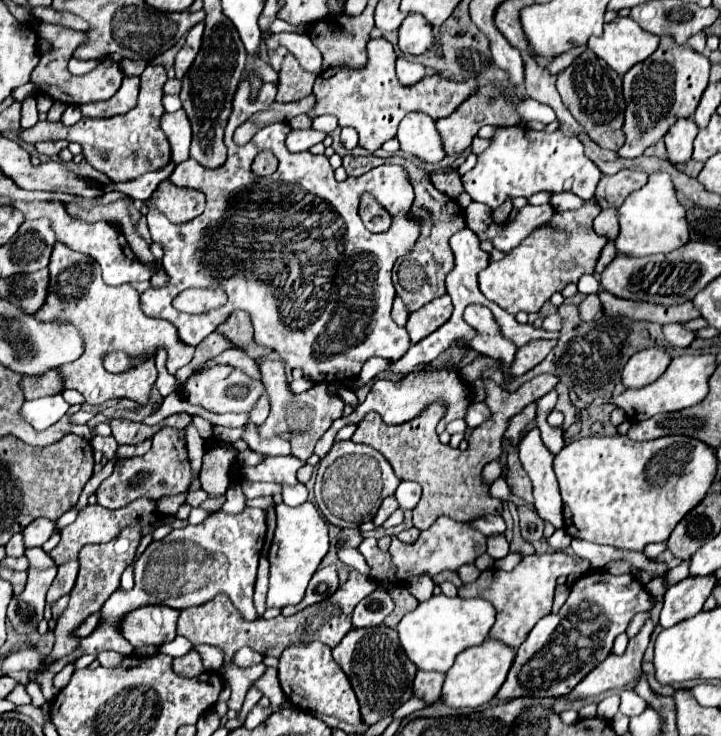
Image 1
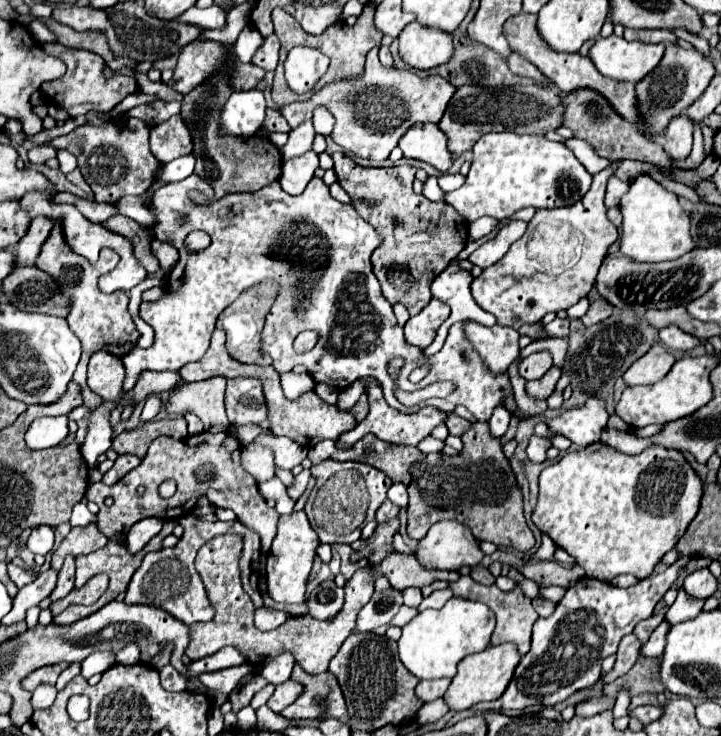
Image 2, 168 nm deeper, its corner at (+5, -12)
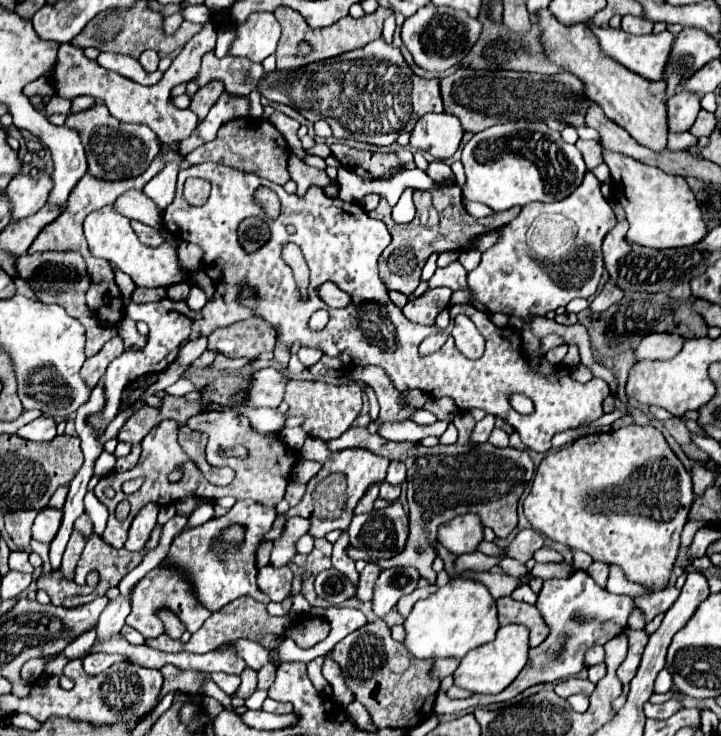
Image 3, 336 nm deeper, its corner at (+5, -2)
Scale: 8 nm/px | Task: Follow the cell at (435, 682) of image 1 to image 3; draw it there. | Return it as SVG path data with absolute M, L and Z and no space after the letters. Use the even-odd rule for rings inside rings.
M456 658L436 660L434 666L432 666L432 670L430 670L430 676L436 678L436 680L442 680L442 678L446 678L446 676L452 676L454 670L458 668L458 664L460 664L460 660L456 660Z

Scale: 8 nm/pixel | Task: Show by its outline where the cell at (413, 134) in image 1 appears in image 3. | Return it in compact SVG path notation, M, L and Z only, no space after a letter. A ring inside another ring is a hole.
M424 114L410 134L410 146L430 152L438 160L450 158L462 140L460 122L452 114Z

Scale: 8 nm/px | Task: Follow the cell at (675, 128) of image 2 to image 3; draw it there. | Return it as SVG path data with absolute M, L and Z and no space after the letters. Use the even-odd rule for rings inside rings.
M678 92L676 96L668 98L668 130L674 134L688 132L700 112L700 98L696 94Z

